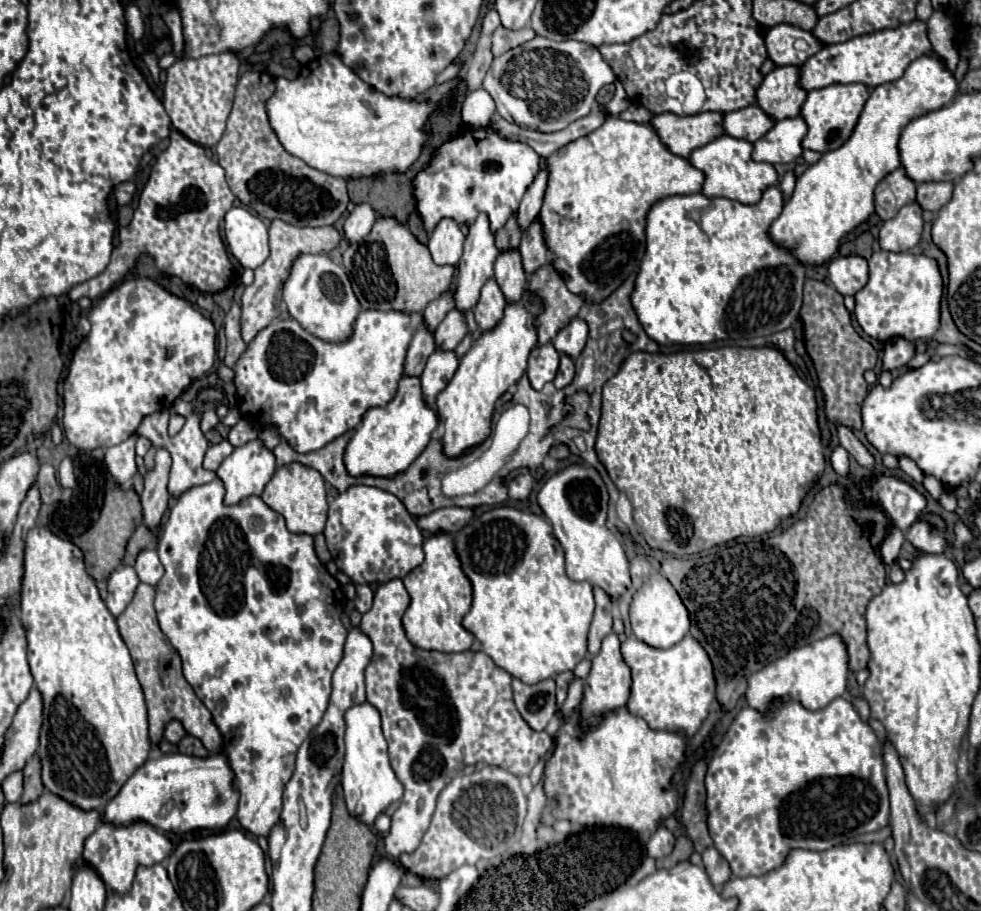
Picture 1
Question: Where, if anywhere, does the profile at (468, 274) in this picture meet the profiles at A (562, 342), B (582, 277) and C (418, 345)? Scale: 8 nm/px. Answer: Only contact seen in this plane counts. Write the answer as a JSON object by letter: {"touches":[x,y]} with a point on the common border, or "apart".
{"A":"apart","B":"apart","C":"apart"}

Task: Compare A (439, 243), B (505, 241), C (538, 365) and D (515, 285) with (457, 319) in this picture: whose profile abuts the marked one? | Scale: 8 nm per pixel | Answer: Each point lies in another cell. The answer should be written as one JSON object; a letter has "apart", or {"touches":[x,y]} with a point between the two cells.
{"A":"apart","B":"apart","C":"apart","D":"apart"}

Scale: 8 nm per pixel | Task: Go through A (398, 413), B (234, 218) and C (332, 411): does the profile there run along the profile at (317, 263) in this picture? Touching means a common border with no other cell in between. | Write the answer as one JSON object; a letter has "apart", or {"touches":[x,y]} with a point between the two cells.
{"A":"apart","B":"apart","C":{"touches":[324,339]}}

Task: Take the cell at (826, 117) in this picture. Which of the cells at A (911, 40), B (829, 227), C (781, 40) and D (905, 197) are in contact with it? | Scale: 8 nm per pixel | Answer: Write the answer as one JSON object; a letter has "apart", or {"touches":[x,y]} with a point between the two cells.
{"A":{"touches":[841,83]},"B":{"touches":[853,128]},"C":"apart","D":"apart"}

